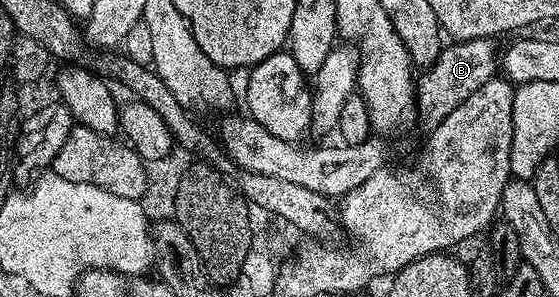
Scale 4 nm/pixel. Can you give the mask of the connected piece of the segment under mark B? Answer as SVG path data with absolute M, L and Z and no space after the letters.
M492 37L471 39L470 41L453 41L442 48L441 55L435 64L428 66L425 73L420 74L415 85L415 113L421 116L421 121L426 125L426 130L432 131L437 124L459 103L471 99L483 83L487 83L499 73L499 45Z

